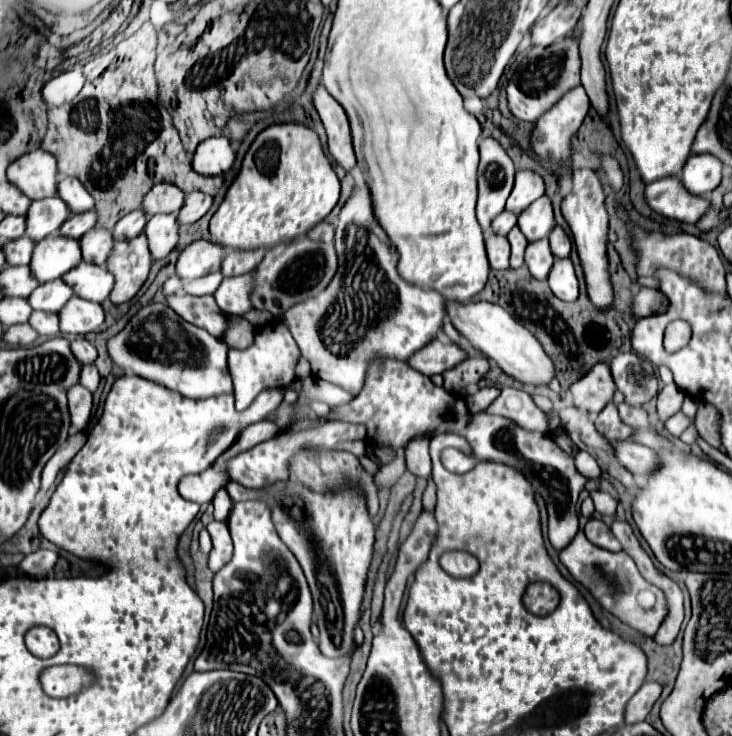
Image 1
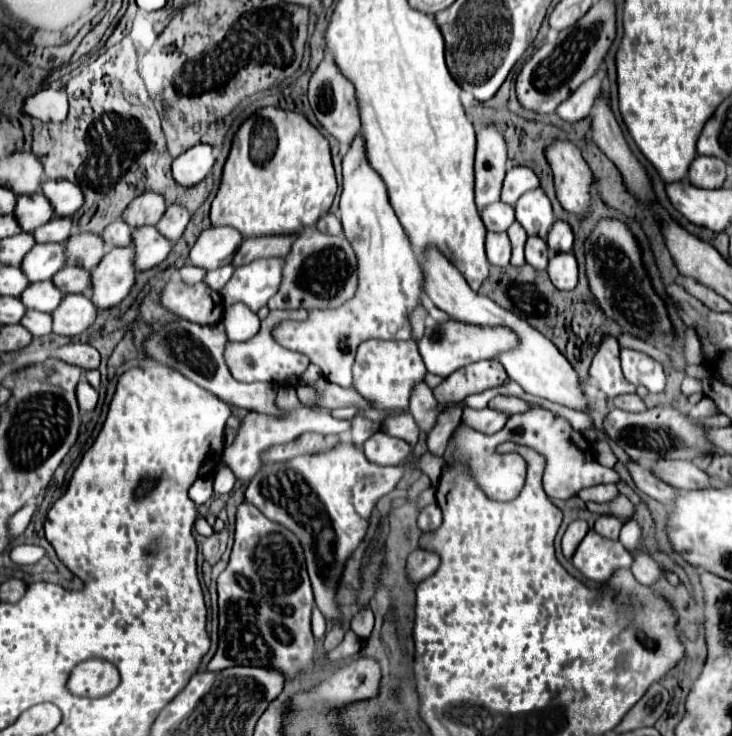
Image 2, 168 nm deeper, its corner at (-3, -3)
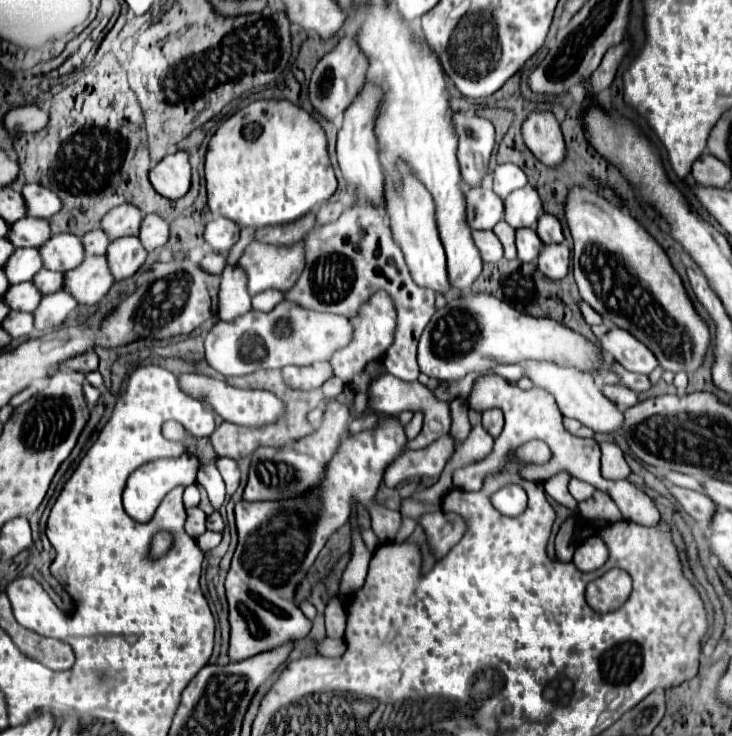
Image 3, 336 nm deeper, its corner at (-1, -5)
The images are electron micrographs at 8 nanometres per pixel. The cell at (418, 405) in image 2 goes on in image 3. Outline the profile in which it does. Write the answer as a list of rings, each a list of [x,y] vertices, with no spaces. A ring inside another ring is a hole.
[[[347,208],[337,222],[315,226],[305,236],[305,268],[295,286],[285,292],[285,300],[317,312],[353,316],[373,290],[387,290],[397,302],[397,338],[383,356],[385,368],[403,382],[415,382],[419,376],[417,342],[435,312],[435,294],[415,286],[401,248],[393,242],[391,230],[377,210]]]

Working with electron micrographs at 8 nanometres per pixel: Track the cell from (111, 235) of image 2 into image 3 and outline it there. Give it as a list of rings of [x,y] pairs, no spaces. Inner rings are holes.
[[[95,228],[95,230],[91,230],[89,234],[83,236],[83,242],[85,242],[87,254],[105,254],[109,244],[111,244],[111,238],[105,234],[105,230]]]

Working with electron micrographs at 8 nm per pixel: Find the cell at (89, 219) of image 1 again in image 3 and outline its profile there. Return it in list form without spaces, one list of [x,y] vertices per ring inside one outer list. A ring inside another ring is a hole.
[[[23,218],[21,222],[13,224],[9,230],[9,240],[21,248],[21,246],[43,246],[51,238],[49,220],[43,218]]]

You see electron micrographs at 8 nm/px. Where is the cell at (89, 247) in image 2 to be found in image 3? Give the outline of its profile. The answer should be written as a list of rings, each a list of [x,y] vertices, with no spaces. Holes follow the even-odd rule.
[[[55,234],[39,250],[41,258],[45,258],[45,268],[57,272],[69,272],[85,260],[85,246],[73,234]]]

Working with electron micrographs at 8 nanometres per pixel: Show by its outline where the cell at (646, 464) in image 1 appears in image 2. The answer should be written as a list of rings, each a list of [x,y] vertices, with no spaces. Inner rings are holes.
[[[661,460],[653,466],[653,474],[679,490],[711,488],[709,476],[687,460]]]

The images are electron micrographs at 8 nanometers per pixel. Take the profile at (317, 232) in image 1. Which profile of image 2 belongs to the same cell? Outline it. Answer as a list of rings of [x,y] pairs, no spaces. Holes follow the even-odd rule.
[[[327,212],[325,216],[321,216],[319,222],[317,222],[317,228],[325,234],[341,234],[343,232],[341,230],[341,220],[333,212]]]

